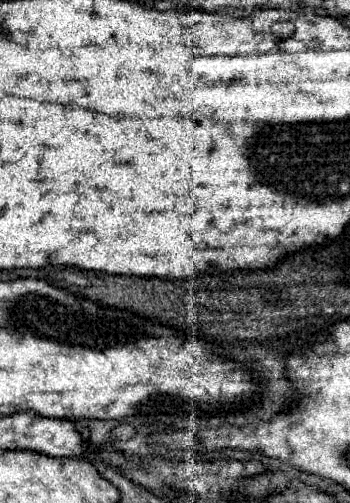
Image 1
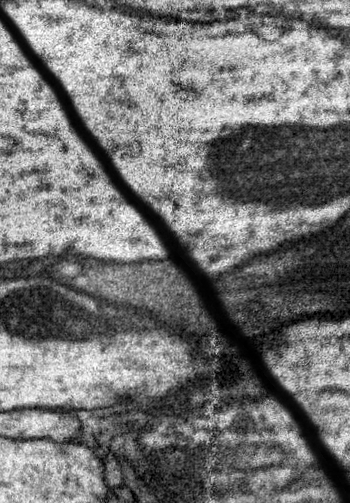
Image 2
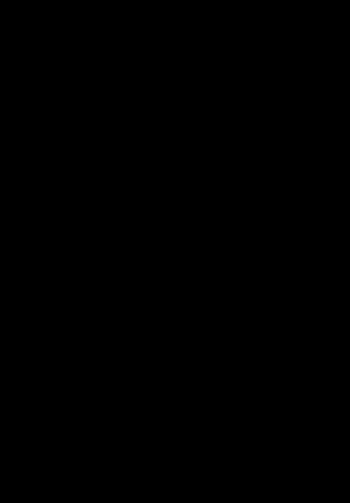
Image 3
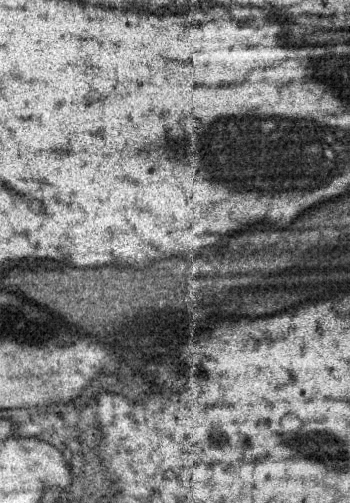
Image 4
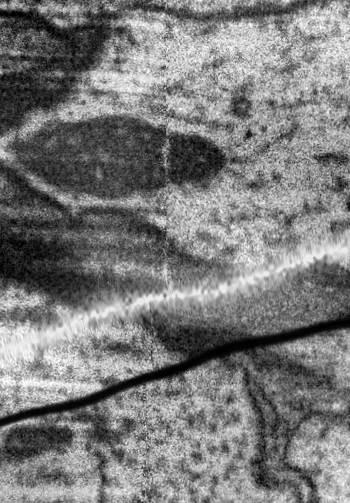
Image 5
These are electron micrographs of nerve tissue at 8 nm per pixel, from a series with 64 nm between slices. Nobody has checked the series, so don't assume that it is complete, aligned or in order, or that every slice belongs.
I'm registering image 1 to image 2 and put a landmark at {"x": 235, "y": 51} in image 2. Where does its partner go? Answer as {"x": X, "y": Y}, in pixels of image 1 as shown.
{"x": 247, "y": 43}

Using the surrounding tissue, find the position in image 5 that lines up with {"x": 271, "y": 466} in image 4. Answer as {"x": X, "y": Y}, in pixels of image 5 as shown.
{"x": 67, "y": 456}

